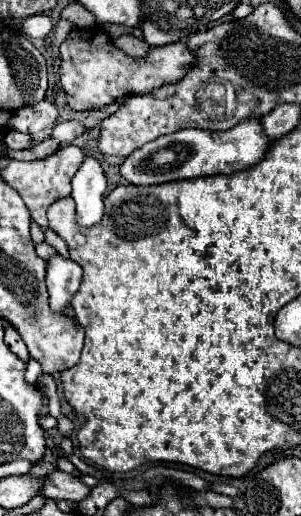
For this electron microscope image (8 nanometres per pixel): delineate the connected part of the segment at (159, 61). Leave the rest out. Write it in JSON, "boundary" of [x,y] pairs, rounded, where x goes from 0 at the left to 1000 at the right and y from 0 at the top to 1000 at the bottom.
{"boundary":[[[339,50],[239,54],[219,78],[199,85],[199,167],[219,178],[219,202],[233,213],[339,213],[359,202],[412,186],[478,186],[485,178],[525,174],[545,163],[578,163],[651,128],[651,105],[618,81],[565,89],[498,93],[498,101],[445,116],[379,89]]]}

